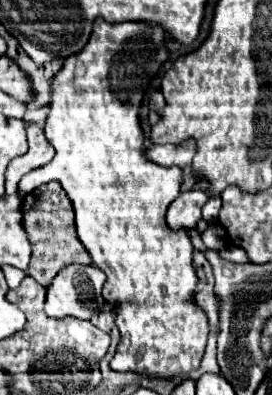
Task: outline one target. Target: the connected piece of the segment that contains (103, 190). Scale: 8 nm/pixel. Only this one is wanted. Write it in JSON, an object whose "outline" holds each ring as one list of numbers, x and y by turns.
{"outline":[[94,21,88,43,78,53,66,57,60,71,50,79,52,99,48,105,50,113,46,117,44,133,56,149,56,155,44,167,24,175,18,183,18,193,26,195,36,187,56,179,70,197,76,211,78,239,90,253,92,263,108,277,102,295,106,301,116,303,118,307,116,325,122,339,114,359,110,361,110,367,116,371,174,377,198,369,208,337,208,321,192,301,198,277,192,265,194,247,190,235,186,229,172,229,166,223,166,209,180,193,182,169,162,167,146,157,146,135,140,123,142,99,152,83,152,77,144,73,160,73,162,65,170,57,170,51,166,49,168,39,170,33,166,29,144,21]]}

